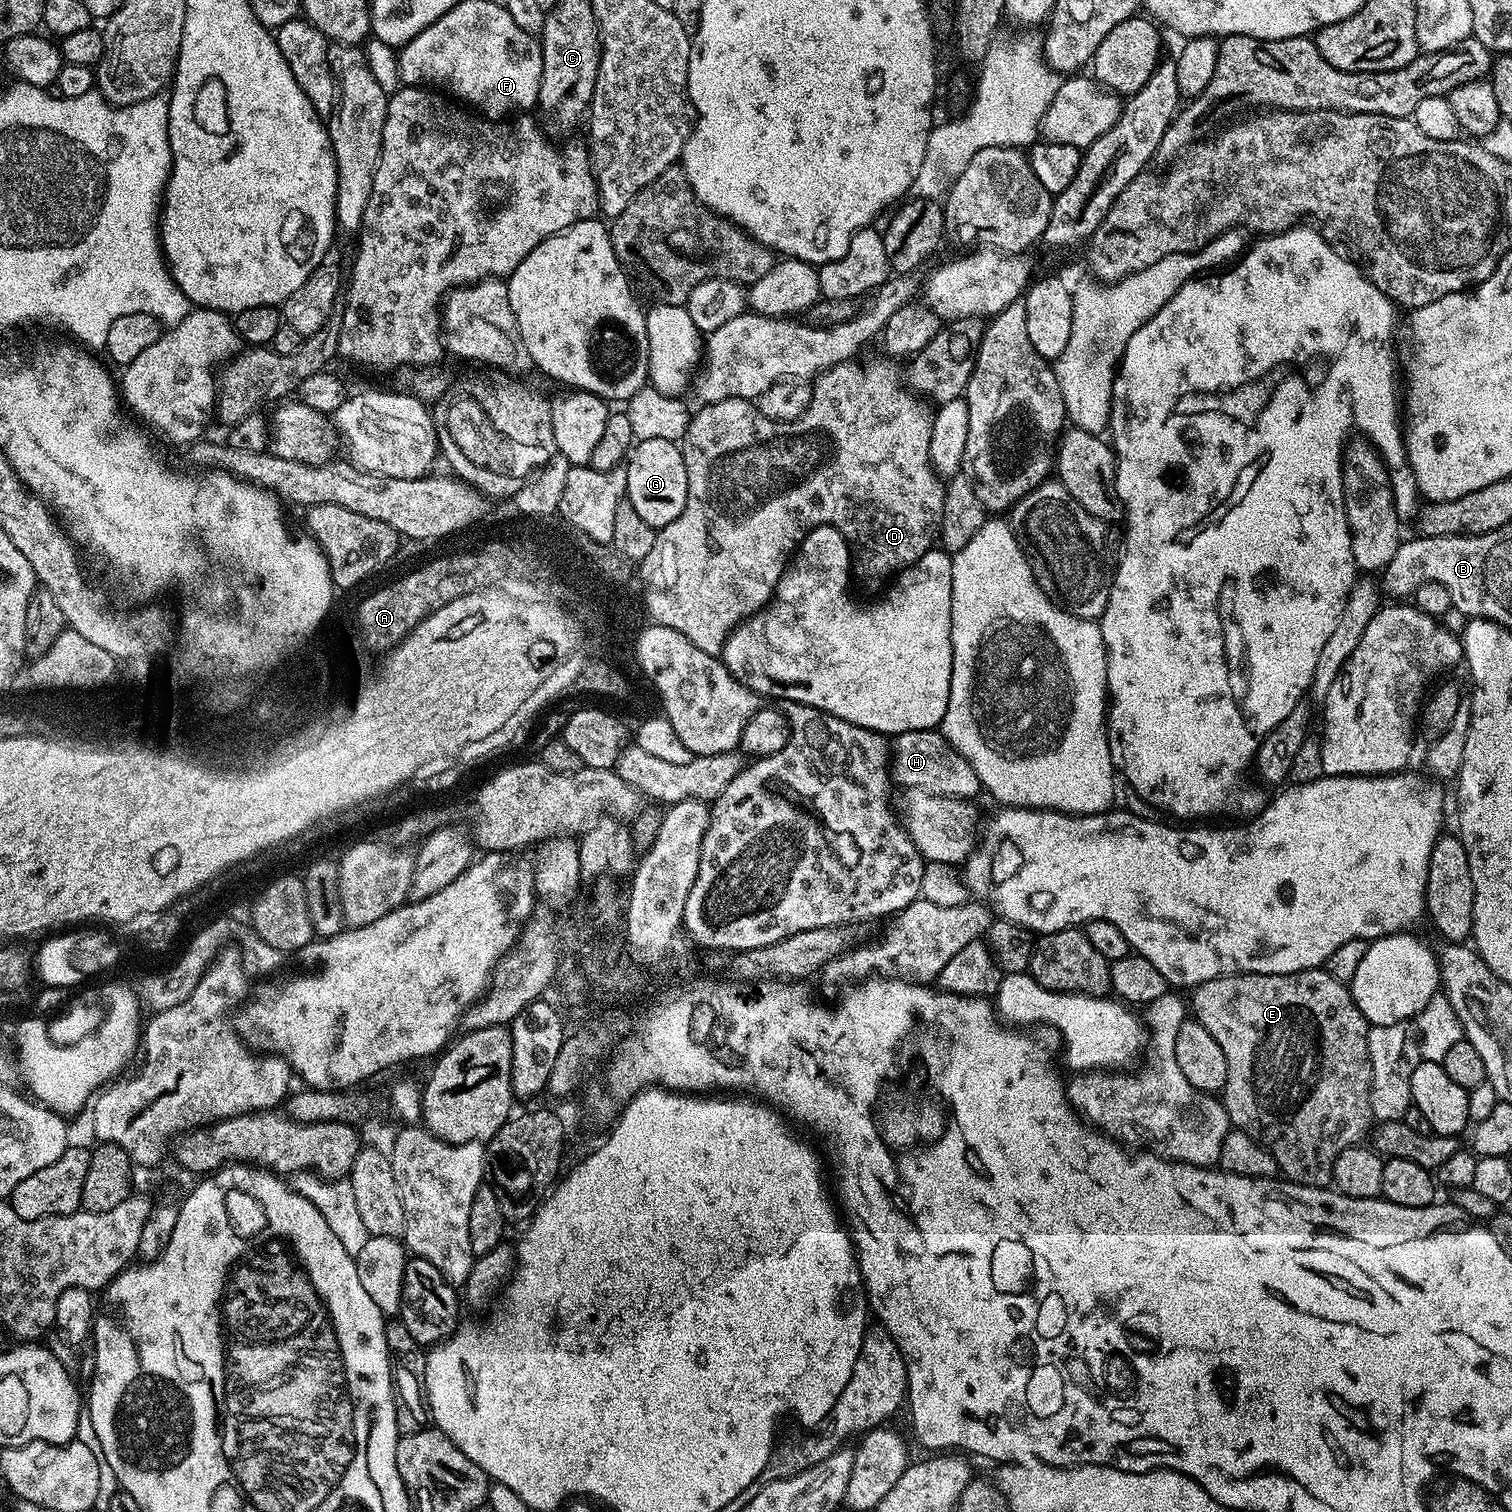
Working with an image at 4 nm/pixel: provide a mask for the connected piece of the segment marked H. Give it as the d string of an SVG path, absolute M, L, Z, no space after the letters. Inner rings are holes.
M931 729L926 731L912 731L899 733L892 742L890 748L890 774L893 781L900 784L899 787L914 788L926 790L927 793L937 794L938 797L958 797L960 799L967 799L970 794L974 793L978 784L975 779L968 778L968 781L960 781L960 768L962 769L962 762L958 754L946 749L946 742L944 738L937 732Z

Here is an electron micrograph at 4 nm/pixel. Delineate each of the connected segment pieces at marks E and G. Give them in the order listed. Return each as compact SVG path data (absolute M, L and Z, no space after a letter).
M1323 967L1311 968L1310 970L1302 970L1294 974L1254 974L1253 972L1238 972L1226 976L1219 976L1210 982L1202 982L1197 984L1195 988L1191 989L1190 996L1192 996L1192 1004L1190 1000L1190 1012L1194 1017L1196 1023L1202 1025L1206 1030L1210 1030L1210 1038L1214 1038L1214 1042L1218 1042L1218 1046L1222 1046L1222 1054L1226 1056L1226 1082L1224 1083L1224 1091L1222 1093L1222 1103L1228 1112L1229 1125L1237 1132L1244 1132L1250 1138L1258 1141L1265 1150L1274 1158L1277 1169L1287 1179L1291 1180L1294 1184L1305 1184L1311 1188L1323 1188L1332 1184L1332 1167L1338 1158L1338 1154L1342 1154L1342 1150L1347 1148L1355 1148L1361 1143L1360 1140L1369 1135L1370 1129L1374 1124L1374 1117L1372 1115L1372 1107L1370 1106L1370 1090L1372 1089L1372 1067L1370 1066L1370 1054L1368 1053L1368 1019L1358 1010L1358 1006L1352 1000L1352 993L1349 985L1343 980L1336 980L1328 973Z
M650 437L647 439L637 439L631 447L627 449L626 457L628 456L628 465L624 468L624 488L622 484L622 492L628 495L628 504L632 507L631 515L635 517L635 519L639 520L641 524L645 524L646 526L650 526L654 530L659 530L665 528L667 524L670 522L674 522L674 518L678 516L680 511L682 510L682 506L684 505L684 493L682 491L682 468L678 463L678 450L677 447L673 444L671 439L660 439L658 437Z

